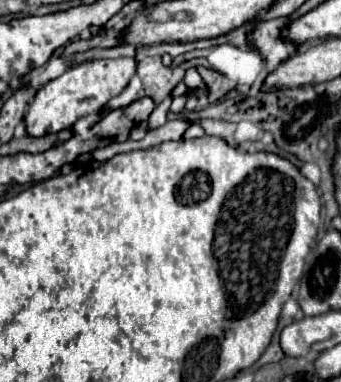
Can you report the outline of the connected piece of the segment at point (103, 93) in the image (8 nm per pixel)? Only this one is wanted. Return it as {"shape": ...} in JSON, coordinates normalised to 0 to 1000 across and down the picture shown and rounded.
{"shape":[[[355,149],[355,154],[279,154],[249,160],[243,170],[220,170],[196,181],[179,202],[144,212],[132,228],[120,228],[103,249],[103,259],[85,270],[73,296],[73,332],[85,359],[126,359],[144,348],[167,348],[185,338],[214,332],[214,322],[249,301],[296,291],[296,280],[337,249],[349,249],[378,207],[390,202],[402,181],[402,165],[390,149]]]}

